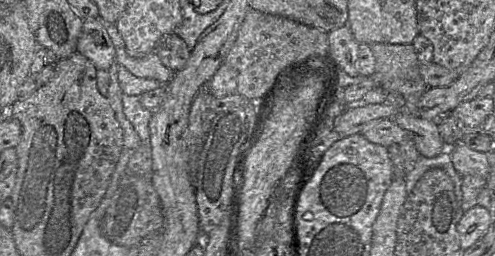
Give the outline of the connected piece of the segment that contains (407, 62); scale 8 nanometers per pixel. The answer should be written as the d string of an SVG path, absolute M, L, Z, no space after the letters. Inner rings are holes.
M374 43L370 47L375 58L375 75L367 77L376 77L384 90L401 93L404 97L420 97L428 89L420 74L420 61L412 44Z

